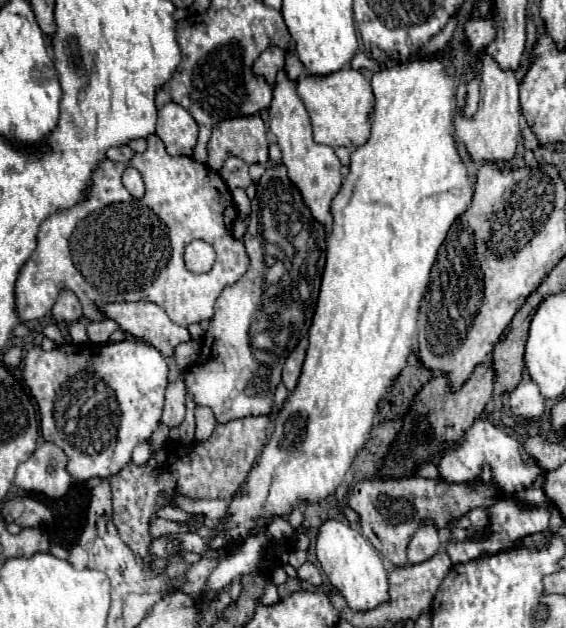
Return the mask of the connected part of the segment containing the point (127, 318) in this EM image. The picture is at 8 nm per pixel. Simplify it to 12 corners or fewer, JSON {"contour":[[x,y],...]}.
{"contour":[[123,301],[97,307],[125,333],[165,357],[191,339],[157,303]]}

